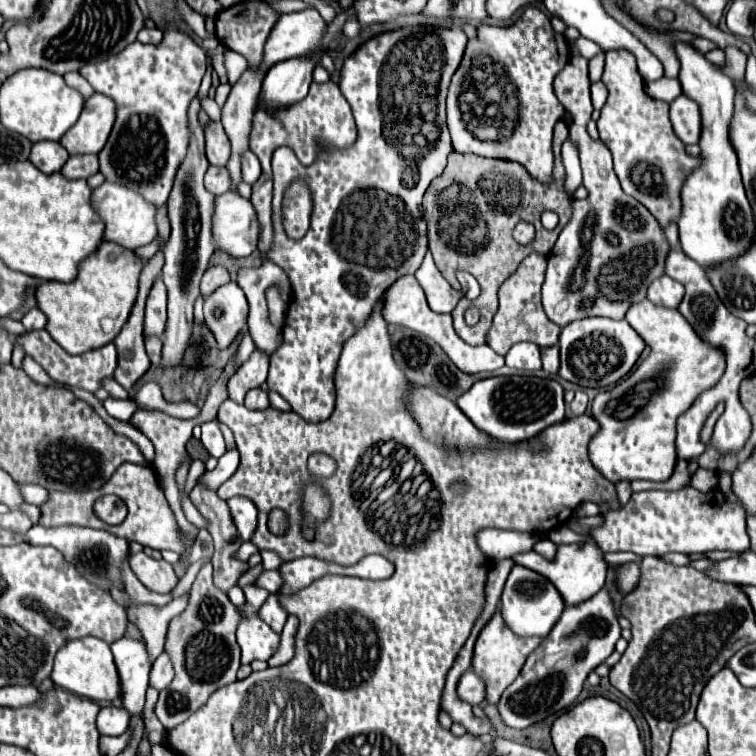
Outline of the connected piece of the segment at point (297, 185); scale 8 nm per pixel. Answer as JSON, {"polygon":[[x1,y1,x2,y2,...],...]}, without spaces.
{"polygon":[[303,181,291,183,283,197,283,227,291,239,301,239,307,233,311,209,309,187]]}

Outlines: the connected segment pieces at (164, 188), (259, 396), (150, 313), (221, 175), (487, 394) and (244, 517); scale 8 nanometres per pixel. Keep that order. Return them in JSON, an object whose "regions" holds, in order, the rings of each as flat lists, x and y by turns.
{"regions":[[[167,25,163,29,161,43,145,45,136,40,135,43,127,45,121,53,111,57,111,61,89,63,81,67,79,73,89,81,89,85,93,85,95,93,111,97,117,103,117,117,115,117,115,125,111,129,109,141,97,155,99,165,101,165,99,171,105,175,107,181,125,185,141,193,145,201,153,201,153,205,157,207,165,205,177,167,181,165,187,153,187,145,189,145,187,107,191,99,197,95,203,73,205,73,205,51,187,33,183,33,175,25]],[[251,389,245,395,245,407,249,407,249,409,267,409,269,407,267,391,265,389]],[[155,279,145,307,145,335,161,335,167,317,167,291,159,279]],[[209,167,205,173,205,189,209,189,209,193,213,195,221,195,225,191,229,191,229,173,225,167]],[[489,377,477,381,465,395,457,397,457,407,473,425,503,443,519,443,539,435,545,427,565,419,563,387,553,379,539,377]],[[231,497,227,501,229,509,231,509,231,515,233,515,233,521,237,525,237,531,241,533,243,541,249,541,251,533,255,531,255,525,257,525,257,509,255,505,245,499,245,497]]]}

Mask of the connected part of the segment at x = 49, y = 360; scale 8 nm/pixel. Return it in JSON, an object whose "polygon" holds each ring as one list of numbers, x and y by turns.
{"polygon":[[45,329,41,331,29,331,21,337,15,337,15,343,23,345,25,353,31,355,45,371,47,375,57,381,57,383,65,383,65,385,75,385,75,387,81,387,85,391,97,391,101,387,101,379,103,377,113,377,113,371,117,367,117,351,115,351,115,345,109,343,105,347,99,347,99,349,93,349,93,351,87,351,87,353,81,353,81,355,69,355,65,349,61,349]]}

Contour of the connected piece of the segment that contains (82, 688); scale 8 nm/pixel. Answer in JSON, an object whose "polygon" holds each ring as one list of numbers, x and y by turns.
{"polygon":[[83,637,83,639,73,639,65,643,55,655,51,679,57,687,63,687,75,695,81,695,93,701,115,701,121,695,119,673,117,673,111,649,105,641,97,637]]}

